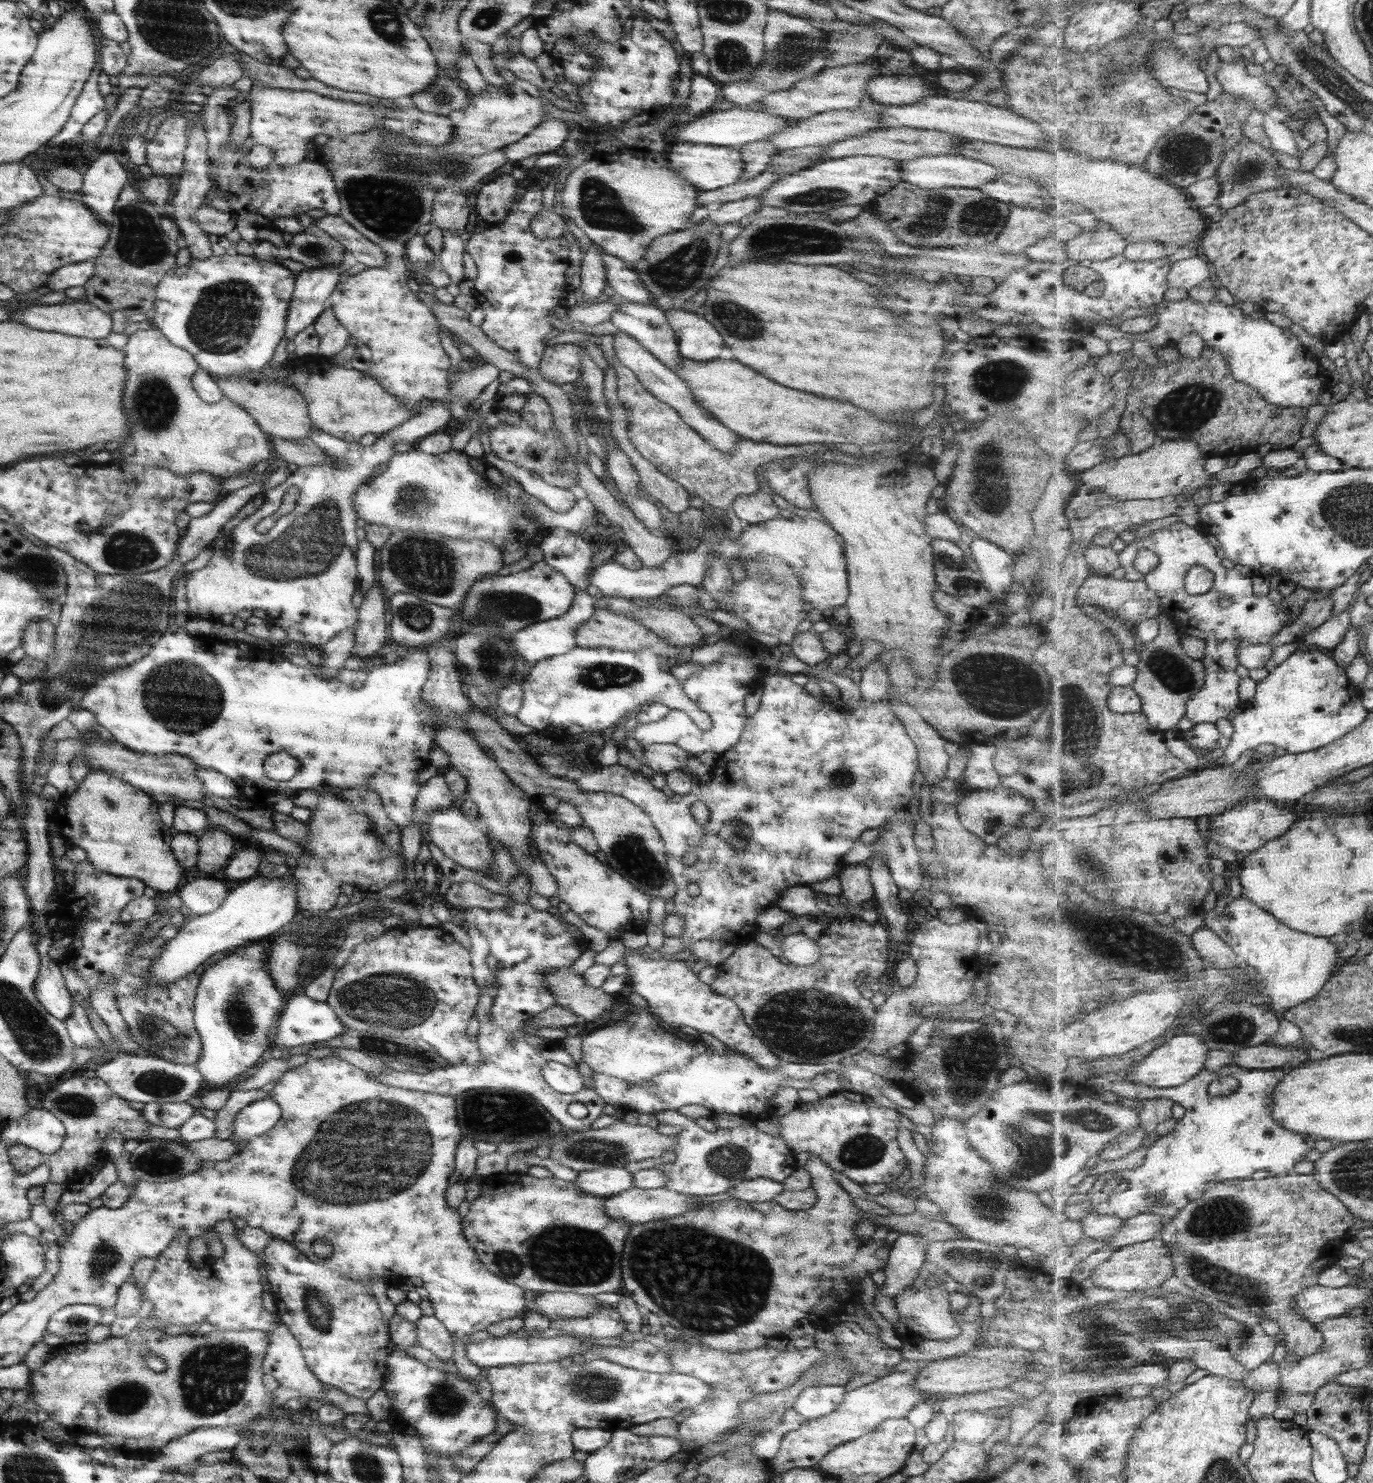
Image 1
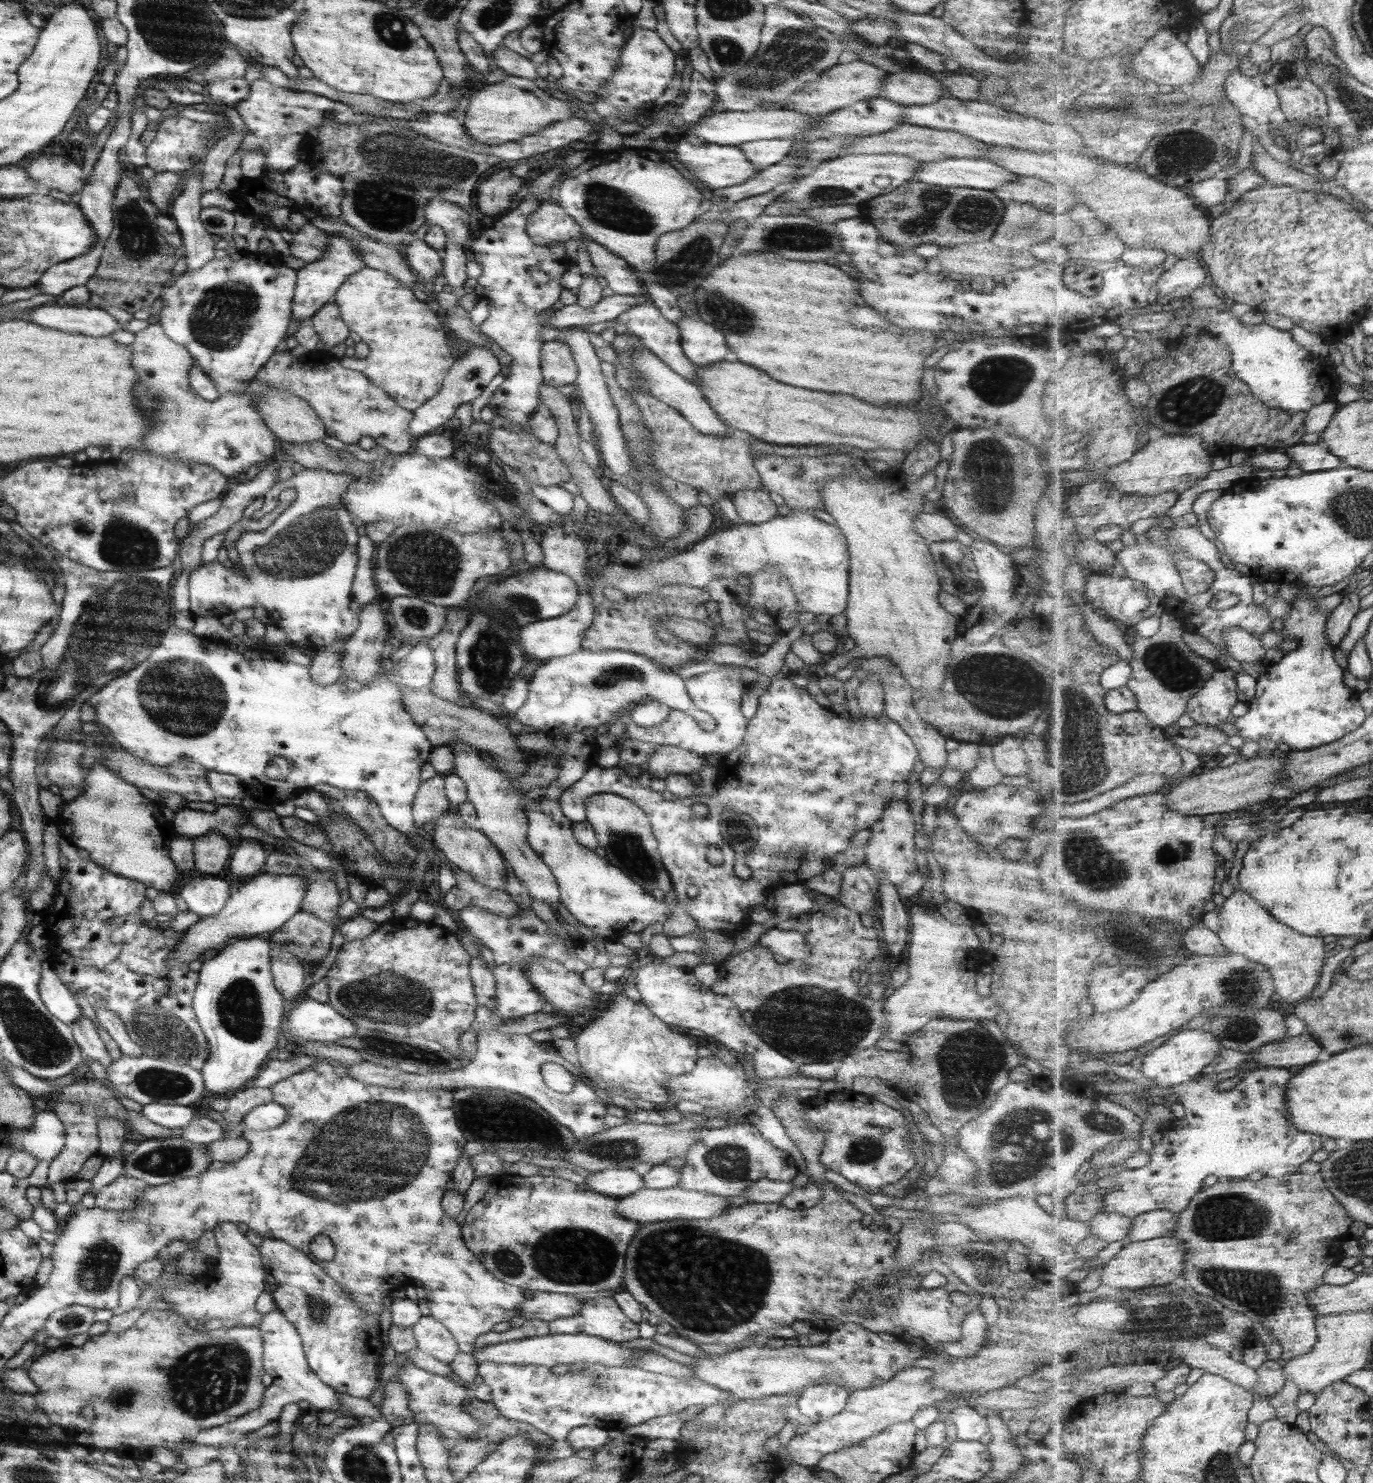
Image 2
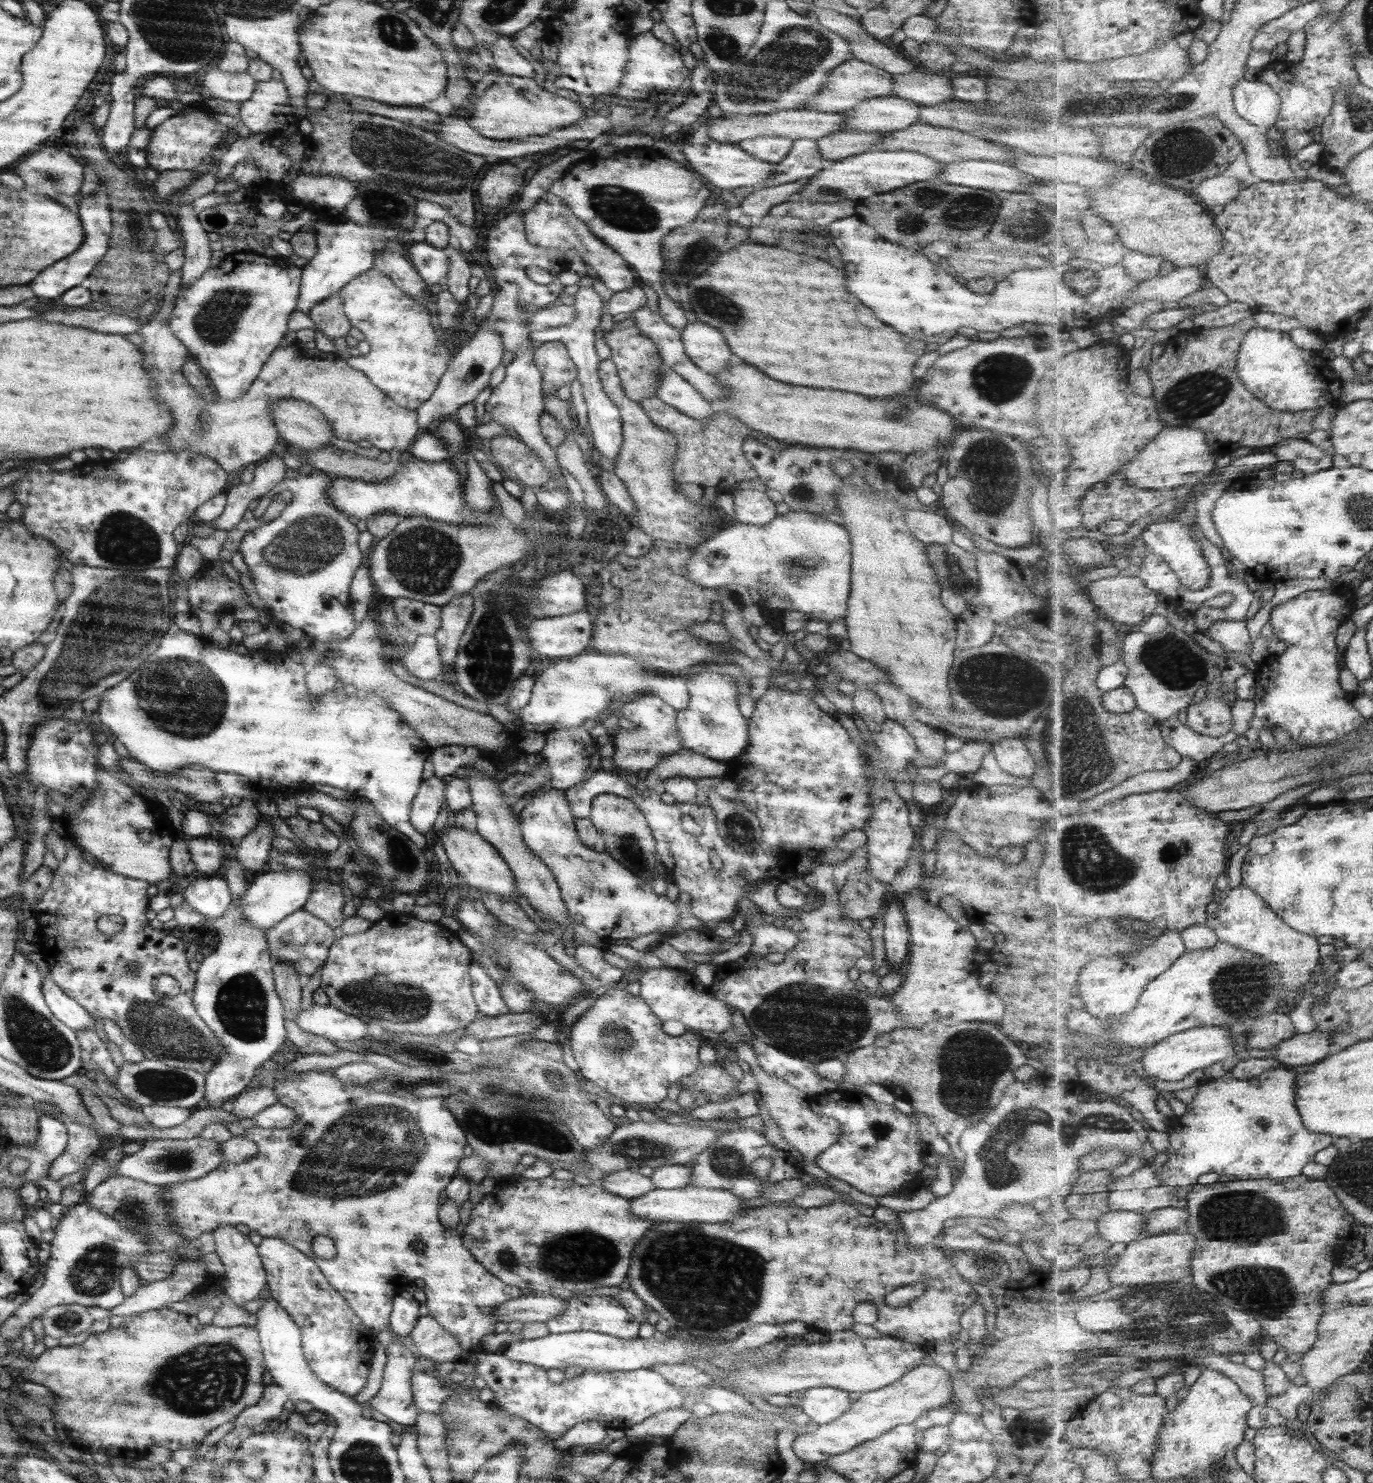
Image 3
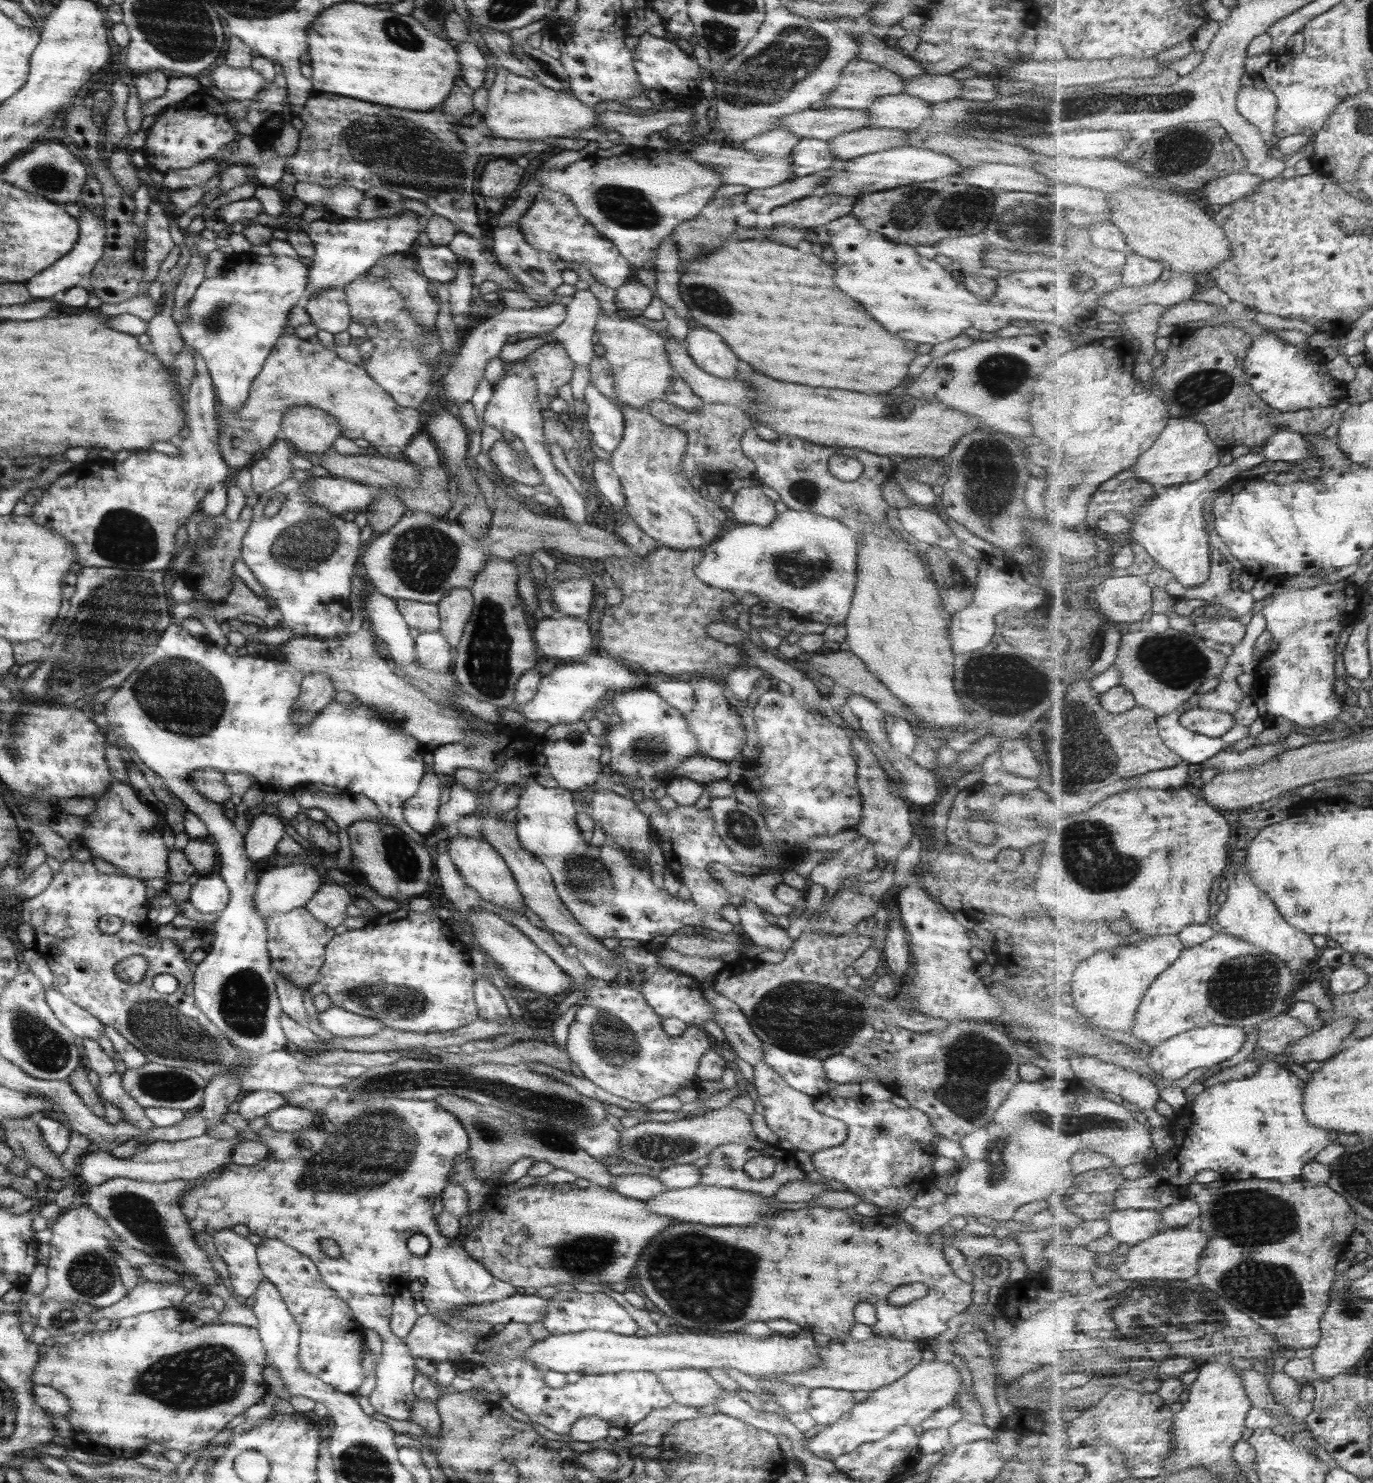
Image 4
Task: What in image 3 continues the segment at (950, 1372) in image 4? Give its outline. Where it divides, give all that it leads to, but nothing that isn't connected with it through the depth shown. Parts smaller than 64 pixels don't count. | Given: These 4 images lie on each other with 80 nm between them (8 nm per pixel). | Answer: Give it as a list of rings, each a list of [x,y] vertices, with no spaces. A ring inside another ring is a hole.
[[[921,1363],[887,1386],[860,1393],[857,1399],[850,1401],[849,1408],[835,1420],[824,1425],[812,1425],[805,1431],[798,1430],[791,1448],[807,1467],[811,1463],[824,1462],[828,1456],[847,1452],[854,1446],[873,1440],[894,1426],[911,1424],[928,1410],[950,1406],[952,1403],[950,1374],[934,1364]]]

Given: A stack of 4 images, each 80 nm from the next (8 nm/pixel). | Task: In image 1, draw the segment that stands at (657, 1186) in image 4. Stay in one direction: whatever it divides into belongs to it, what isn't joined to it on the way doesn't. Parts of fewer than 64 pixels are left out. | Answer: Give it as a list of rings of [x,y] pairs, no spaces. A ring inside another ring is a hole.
[[[600,1167],[579,1172],[573,1184],[585,1194],[605,1198],[633,1187],[633,1178],[624,1168]]]

